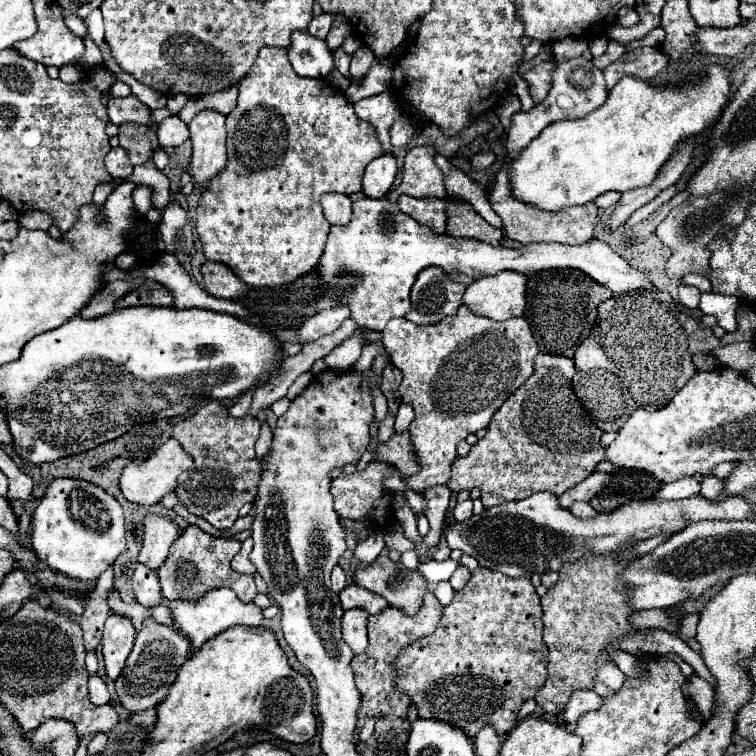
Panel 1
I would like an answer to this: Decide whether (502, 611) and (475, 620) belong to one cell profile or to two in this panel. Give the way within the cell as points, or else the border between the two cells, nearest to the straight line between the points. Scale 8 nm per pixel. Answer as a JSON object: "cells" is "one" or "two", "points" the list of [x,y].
{"cells":"one","points":[[488,612]]}

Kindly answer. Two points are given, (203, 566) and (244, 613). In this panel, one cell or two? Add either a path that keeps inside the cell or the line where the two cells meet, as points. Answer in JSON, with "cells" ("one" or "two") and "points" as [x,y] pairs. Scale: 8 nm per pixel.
{"cells":"two","points":[[163,599],[171,601],[198,601],[210,590],[228,587],[236,593],[236,596],[242,602],[253,603]]}

